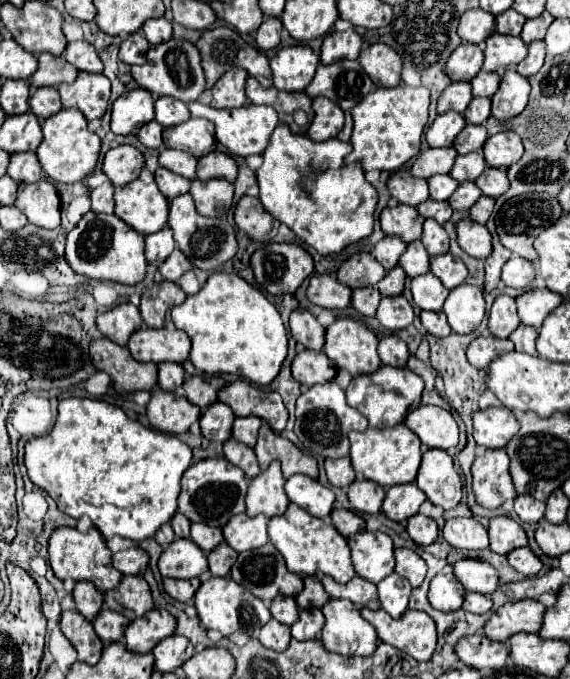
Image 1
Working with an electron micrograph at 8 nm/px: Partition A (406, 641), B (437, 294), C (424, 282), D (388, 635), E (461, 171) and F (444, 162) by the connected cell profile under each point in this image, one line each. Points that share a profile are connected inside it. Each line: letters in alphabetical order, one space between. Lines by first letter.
A D
B C
E
F

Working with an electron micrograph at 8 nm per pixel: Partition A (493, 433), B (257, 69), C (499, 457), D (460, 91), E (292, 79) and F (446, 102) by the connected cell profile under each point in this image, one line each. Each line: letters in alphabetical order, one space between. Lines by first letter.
A
B
C
D F
E

